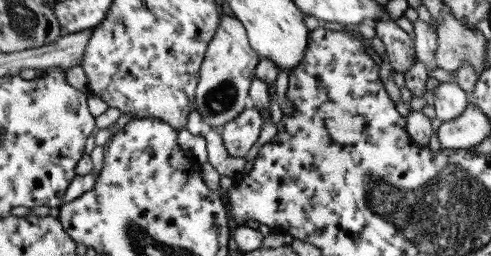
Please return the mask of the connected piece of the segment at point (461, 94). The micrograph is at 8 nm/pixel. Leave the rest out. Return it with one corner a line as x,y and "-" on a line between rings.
453,81
439,82
433,93
437,118
443,122
458,118
467,109
468,93

